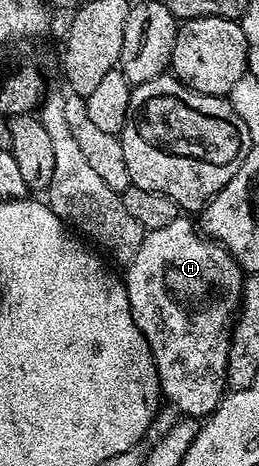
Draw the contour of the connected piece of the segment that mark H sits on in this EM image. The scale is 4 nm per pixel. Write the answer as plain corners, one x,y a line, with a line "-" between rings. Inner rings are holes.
178,214
165,226
148,229
141,244
128,257
129,269
123,272
131,314
147,338
147,346
157,367
162,397
170,400
181,416
208,418
223,399
227,388
225,371
229,361
231,321
238,311
243,287
243,269
222,244
205,235
185,214

